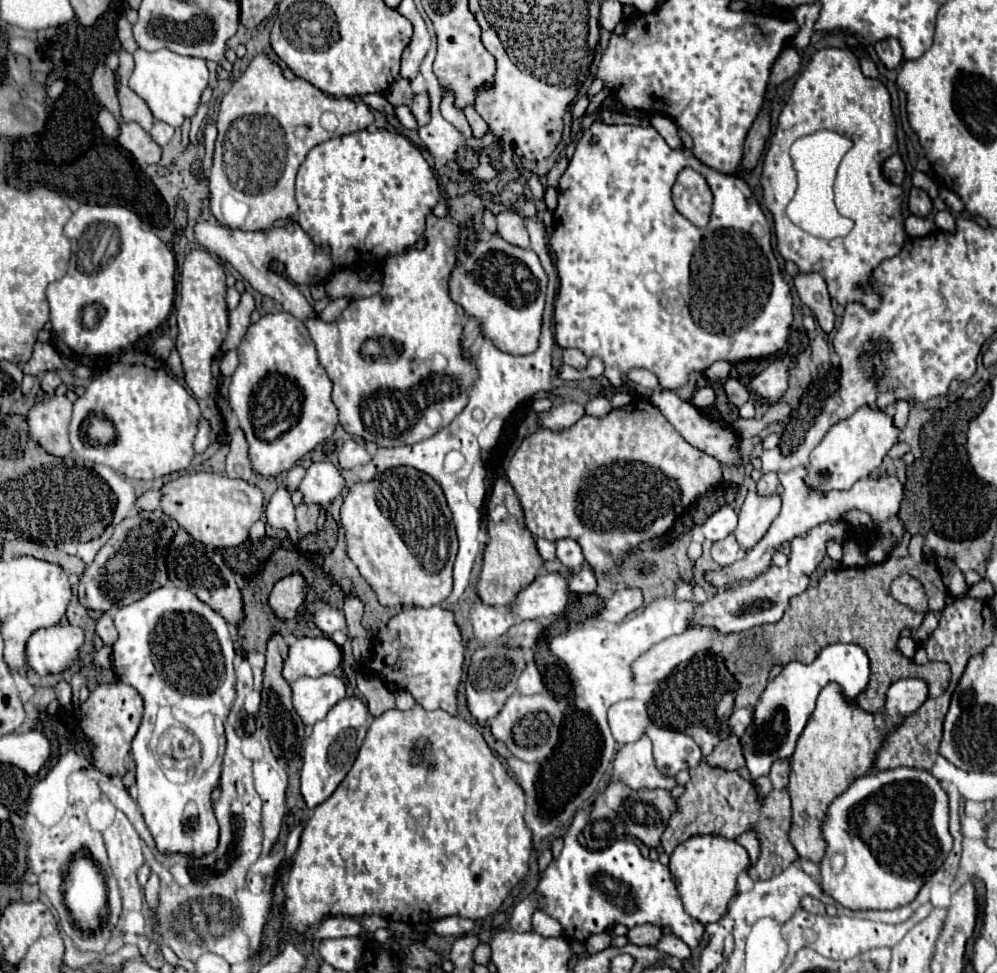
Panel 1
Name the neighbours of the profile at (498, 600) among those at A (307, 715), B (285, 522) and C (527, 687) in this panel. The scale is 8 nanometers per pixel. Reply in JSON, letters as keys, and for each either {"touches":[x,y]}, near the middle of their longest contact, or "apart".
{"A":"apart","B":"apart","C":"apart"}

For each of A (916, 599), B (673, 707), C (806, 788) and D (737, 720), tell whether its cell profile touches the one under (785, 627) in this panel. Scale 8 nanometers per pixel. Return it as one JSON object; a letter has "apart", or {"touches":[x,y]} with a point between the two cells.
{"A":{"touches":[906,604]},"B":{"touches":[732,676]},"C":{"touches":[885,696]},"D":{"touches":[743,707]}}

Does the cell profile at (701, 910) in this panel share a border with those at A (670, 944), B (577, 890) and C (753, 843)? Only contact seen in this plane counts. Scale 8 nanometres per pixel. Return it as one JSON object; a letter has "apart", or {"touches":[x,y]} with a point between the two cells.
{"A":"apart","B":{"touches":[682,901]},"C":{"touches":[745,851]}}

